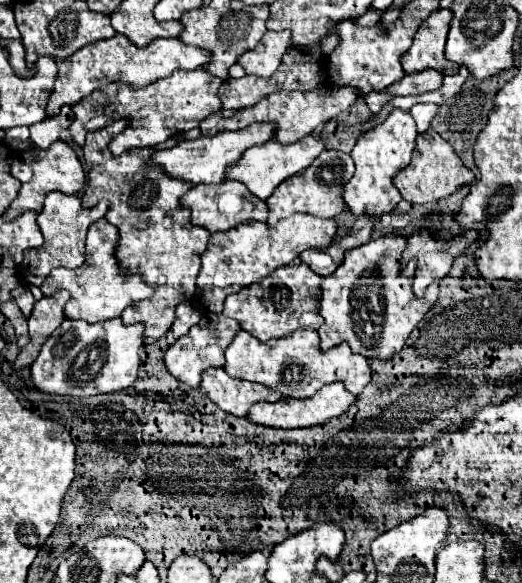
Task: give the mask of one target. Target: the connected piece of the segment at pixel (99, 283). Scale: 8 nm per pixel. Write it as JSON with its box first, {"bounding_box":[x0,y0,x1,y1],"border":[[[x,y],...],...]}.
{"bounding_box":[40,218,154,322],"border":[[[104,218],[94,222],[88,228],[86,238],[86,262],[80,268],[66,270],[56,268],[50,272],[50,276],[40,286],[44,296],[50,296],[52,292],[66,288],[70,292],[70,300],[64,306],[64,316],[74,320],[86,320],[86,322],[102,322],[110,318],[118,318],[126,306],[138,300],[146,300],[154,294],[154,288],[150,288],[142,276],[124,276],[124,272],[118,266],[118,256],[114,256],[114,248],[118,248],[118,228],[108,224]]]}

